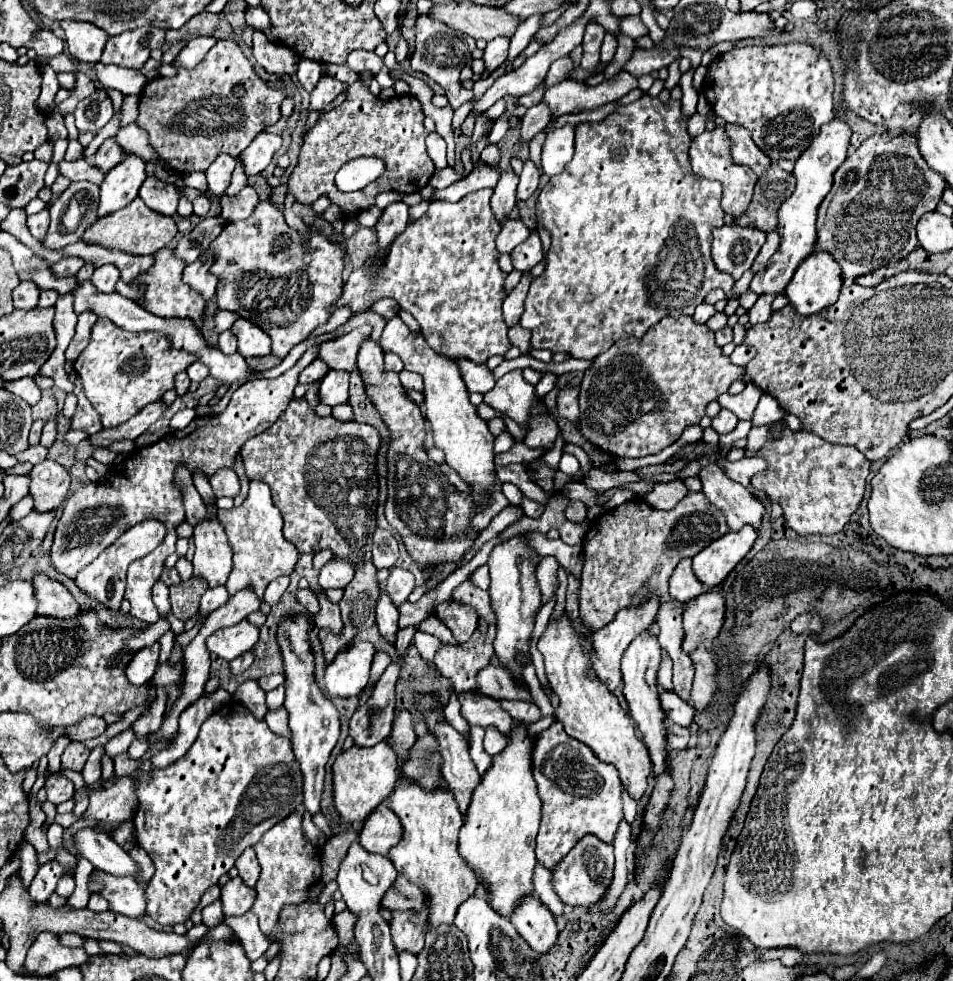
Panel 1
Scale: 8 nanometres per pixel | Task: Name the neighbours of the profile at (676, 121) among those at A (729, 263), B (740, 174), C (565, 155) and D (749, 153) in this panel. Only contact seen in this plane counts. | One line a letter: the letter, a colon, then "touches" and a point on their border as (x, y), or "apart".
A: touches (711, 255)
B: touches (705, 178)
C: touches (572, 154)
D: apart

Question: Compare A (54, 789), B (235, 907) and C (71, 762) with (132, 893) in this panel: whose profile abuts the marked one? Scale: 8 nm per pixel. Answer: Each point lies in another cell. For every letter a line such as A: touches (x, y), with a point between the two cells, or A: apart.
A: apart
B: apart
C: apart

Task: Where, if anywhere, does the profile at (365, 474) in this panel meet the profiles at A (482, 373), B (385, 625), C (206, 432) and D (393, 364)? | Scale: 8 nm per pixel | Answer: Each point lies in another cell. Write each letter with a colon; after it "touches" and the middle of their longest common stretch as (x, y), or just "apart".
A: apart
B: touches (376, 607)
C: touches (269, 427)
D: apart

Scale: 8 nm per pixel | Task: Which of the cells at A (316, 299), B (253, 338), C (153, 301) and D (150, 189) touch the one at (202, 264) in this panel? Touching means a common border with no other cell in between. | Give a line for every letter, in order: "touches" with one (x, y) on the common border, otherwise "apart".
A: touches (210, 272)
B: apart
C: touches (190, 286)
D: apart

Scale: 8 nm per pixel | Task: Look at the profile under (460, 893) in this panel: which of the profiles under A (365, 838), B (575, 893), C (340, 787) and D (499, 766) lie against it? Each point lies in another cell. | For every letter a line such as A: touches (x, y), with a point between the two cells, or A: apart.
A: touches (399, 822)
B: apart
C: touches (395, 785)
D: touches (462, 856)

